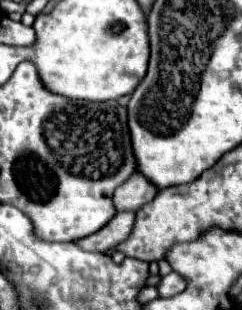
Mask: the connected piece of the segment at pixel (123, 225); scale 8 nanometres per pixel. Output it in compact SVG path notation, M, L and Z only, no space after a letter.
M118 212L102 230L78 240L76 244L80 244L88 252L98 252L98 250L108 252L130 236L134 228L134 220L136 220L136 212Z

